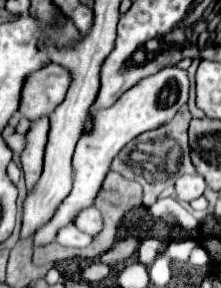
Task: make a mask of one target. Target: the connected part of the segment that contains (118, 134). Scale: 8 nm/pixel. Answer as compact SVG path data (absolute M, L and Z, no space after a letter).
M171 66L171 68L159 70L151 78L143 78L133 88L129 88L123 96L119 96L119 100L113 106L103 108L93 114L93 126L87 134L81 136L81 140L77 142L75 156L73 156L73 170L75 170L73 172L73 190L63 200L63 204L59 204L53 218L47 224L43 224L43 228L37 228L37 232L33 234L35 248L55 242L57 232L61 228L71 226L81 210L95 204L95 196L99 194L99 188L111 168L111 162L121 152L121 148L127 142L131 142L133 138L137 138L139 134L143 134L147 130L155 130L163 124L171 122L173 116L177 114L177 110L183 104L187 104L187 98L189 98L187 92L189 92L187 72L179 70L177 66Z

